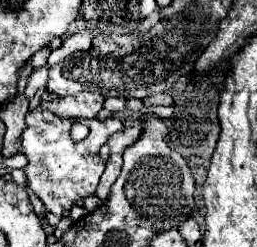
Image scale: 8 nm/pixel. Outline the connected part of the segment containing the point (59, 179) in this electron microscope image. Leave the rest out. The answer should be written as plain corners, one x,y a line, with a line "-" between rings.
45,107
31,109
25,121
27,127
19,139
19,151
27,157
27,165
23,167
27,187
41,199
45,207
45,221
55,227
71,205
83,205
85,197
95,195
95,185
99,185
99,177
105,171
105,161
99,157
99,149
113,133
123,129
123,123
119,119
87,119
83,123
89,127
89,135
81,143
75,143
69,137
71,121
51,113

